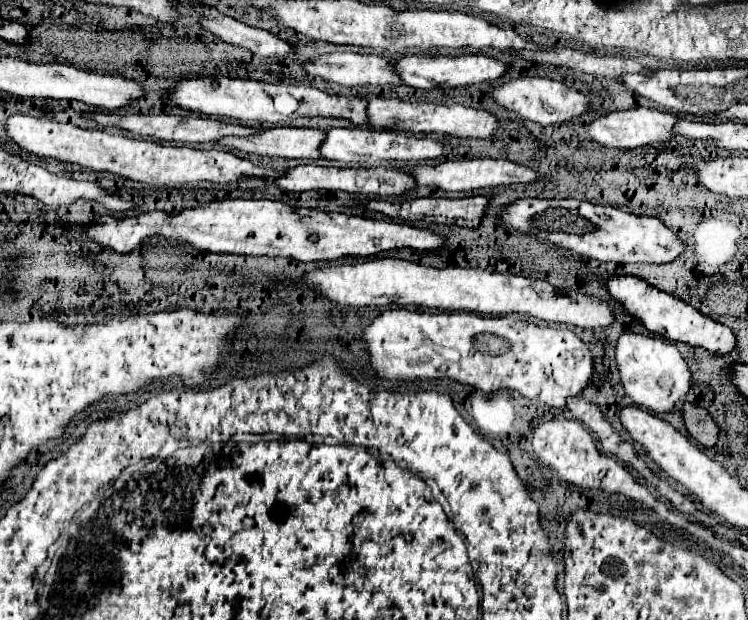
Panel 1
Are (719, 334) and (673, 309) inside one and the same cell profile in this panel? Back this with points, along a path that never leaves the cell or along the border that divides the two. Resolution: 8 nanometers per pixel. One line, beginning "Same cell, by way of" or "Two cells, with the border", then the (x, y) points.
Same cell, by way of (684, 323)

